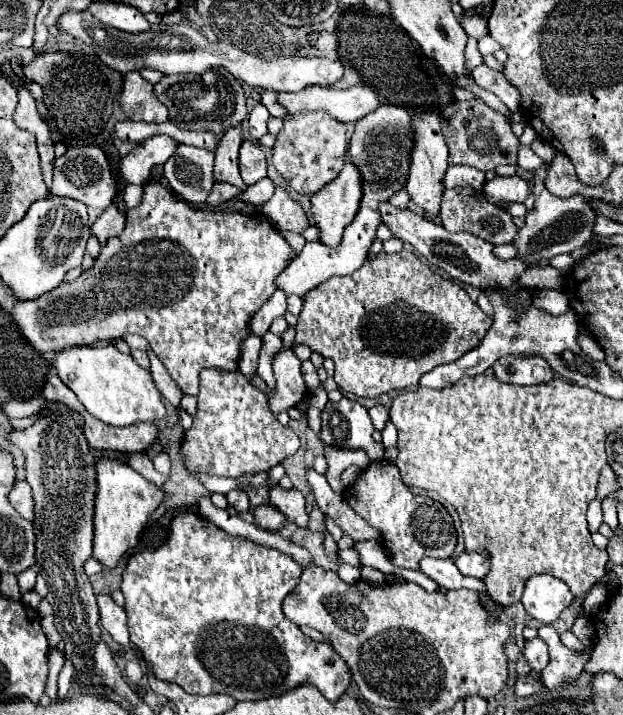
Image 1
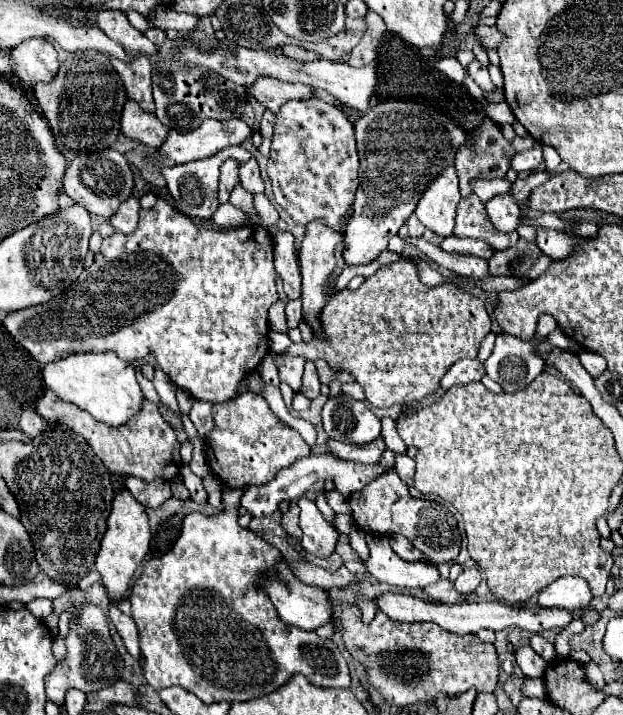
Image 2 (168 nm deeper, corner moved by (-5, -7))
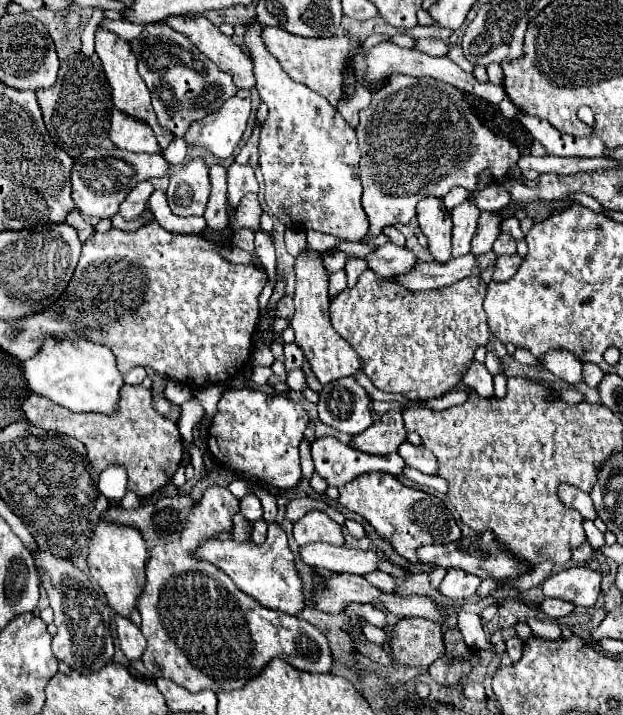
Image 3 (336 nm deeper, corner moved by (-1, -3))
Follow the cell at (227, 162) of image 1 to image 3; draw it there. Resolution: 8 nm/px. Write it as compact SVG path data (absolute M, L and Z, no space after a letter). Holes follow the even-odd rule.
M213 164L209 168L211 180L211 196L203 218L207 220L207 228L225 230L227 228L227 200L225 200L225 168L221 164Z

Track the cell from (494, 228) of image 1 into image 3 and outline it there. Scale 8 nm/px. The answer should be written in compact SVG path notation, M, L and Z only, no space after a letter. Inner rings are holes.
M501 234L497 240L495 240L495 244L493 244L493 252L497 254L497 256L501 256L501 254L515 254L517 252L517 242L513 240L513 236L511 234Z

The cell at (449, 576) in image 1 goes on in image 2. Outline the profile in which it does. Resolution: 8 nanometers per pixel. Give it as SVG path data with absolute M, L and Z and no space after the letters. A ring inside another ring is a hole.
M371 534L371 554L365 566L379 582L401 588L427 588L439 580L439 570L435 564L401 560L391 550L387 536L379 534Z

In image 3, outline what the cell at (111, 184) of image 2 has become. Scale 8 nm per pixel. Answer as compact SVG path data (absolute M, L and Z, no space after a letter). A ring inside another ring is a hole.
M91 148L85 150L73 164L73 202L77 210L93 218L111 218L119 212L125 196L143 180L161 178L169 170L169 162L161 154L133 154L119 148Z

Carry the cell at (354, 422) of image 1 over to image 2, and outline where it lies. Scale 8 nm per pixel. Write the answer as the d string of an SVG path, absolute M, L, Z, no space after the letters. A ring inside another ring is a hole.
M349 396L329 398L321 416L329 438L339 442L367 444L381 434L379 418L363 402Z

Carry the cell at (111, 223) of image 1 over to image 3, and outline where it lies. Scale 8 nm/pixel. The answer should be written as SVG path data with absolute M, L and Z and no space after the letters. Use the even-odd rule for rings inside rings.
M141 182L137 184L137 188L133 188L133 192L129 192L129 196L123 200L119 214L125 220L135 220L141 216L141 212L147 208L147 200L153 194L153 184L151 182Z

